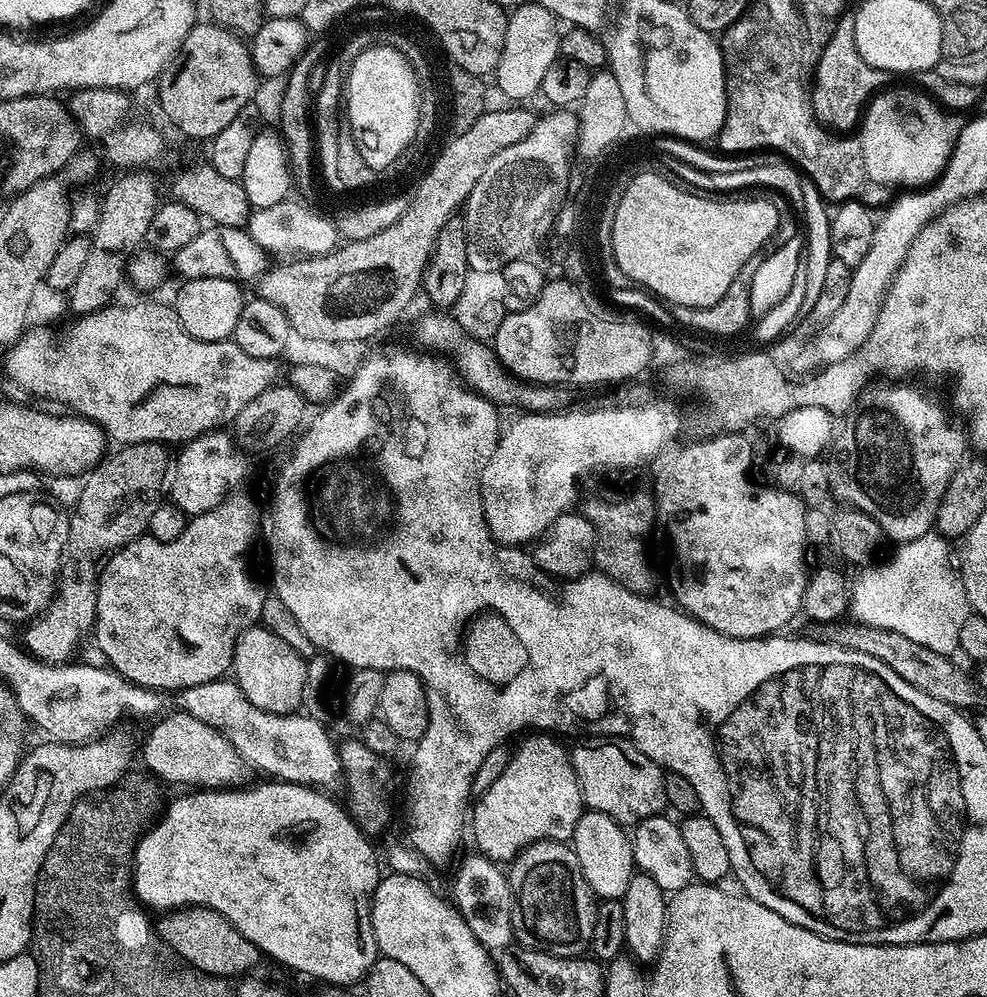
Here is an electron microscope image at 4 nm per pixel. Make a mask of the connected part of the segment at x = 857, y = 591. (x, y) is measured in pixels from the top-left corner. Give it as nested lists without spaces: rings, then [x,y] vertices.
[[[933,530],[922,534],[922,538],[903,541],[900,548],[889,560],[873,562],[861,567],[856,576],[856,581],[850,584],[850,616],[857,624],[893,631],[902,634],[918,646],[926,646],[926,650],[934,650],[943,656],[952,656],[960,647],[962,622],[970,615],[968,599],[964,584],[960,581],[954,556],[948,553],[949,541]]]

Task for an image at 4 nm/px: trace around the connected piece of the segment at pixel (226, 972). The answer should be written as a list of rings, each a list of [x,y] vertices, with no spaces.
[[[183,908],[169,913],[158,924],[160,937],[183,958],[190,967],[205,976],[233,978],[248,972],[259,960],[262,953],[226,917],[213,908]]]

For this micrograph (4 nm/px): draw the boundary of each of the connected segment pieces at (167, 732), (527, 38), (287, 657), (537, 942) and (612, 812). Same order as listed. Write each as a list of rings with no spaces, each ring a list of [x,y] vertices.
[[[177,711],[161,715],[152,725],[144,740],[144,764],[157,781],[165,785],[199,786],[204,790],[236,786],[243,781],[240,779],[246,771],[246,763],[218,730],[211,729],[190,713]]]
[[[526,2],[522,6],[511,9],[506,26],[506,38],[504,39],[504,49],[498,58],[498,66],[494,73],[496,84],[500,87],[500,92],[504,96],[509,96],[512,102],[528,102],[528,99],[539,93],[542,86],[542,77],[546,74],[546,69],[552,65],[560,56],[561,33],[556,32],[558,21],[550,10],[538,6],[535,2]]]
[[[266,627],[247,628],[236,639],[230,672],[245,698],[259,710],[276,715],[295,713],[304,702],[307,669],[307,663],[298,650],[293,650],[288,643],[282,642],[282,638],[278,638],[278,634]]]
[[[559,840],[534,842],[511,861],[506,875],[512,891],[512,935],[519,947],[580,956],[591,945],[597,901],[572,847]]]
[[[615,736],[584,738],[580,742],[576,749],[571,749],[570,755],[582,798],[591,811],[606,814],[625,826],[635,826],[665,811],[668,802],[664,789],[665,769],[646,758],[636,744]]]

